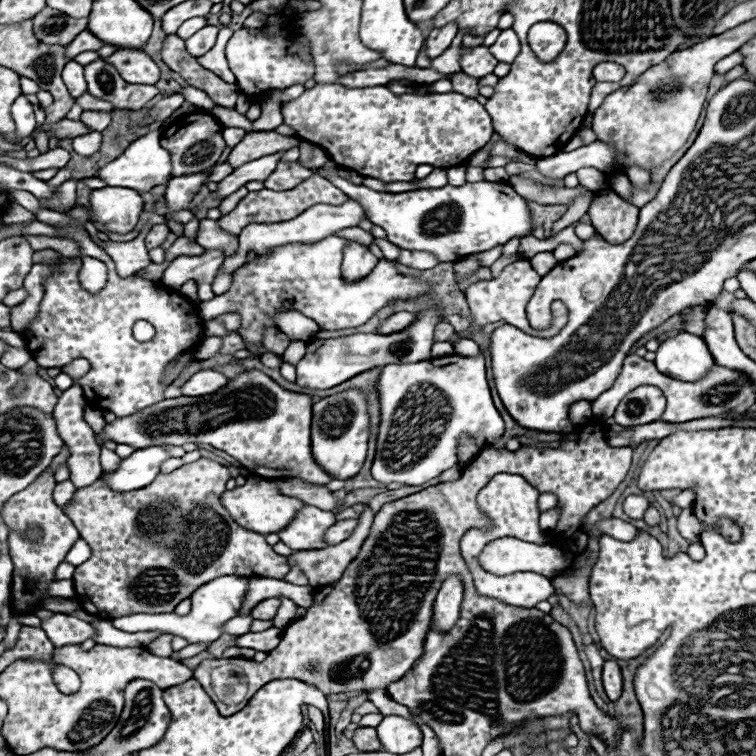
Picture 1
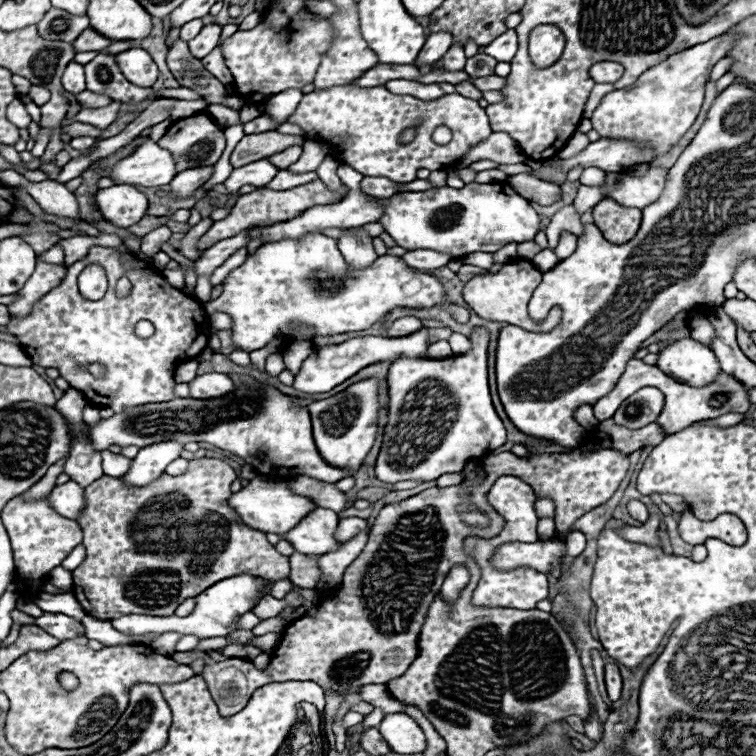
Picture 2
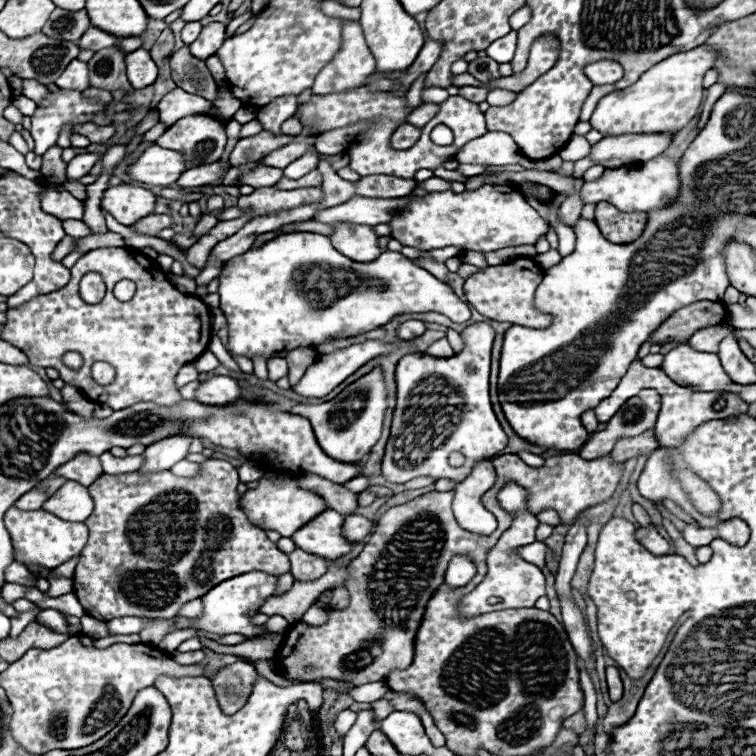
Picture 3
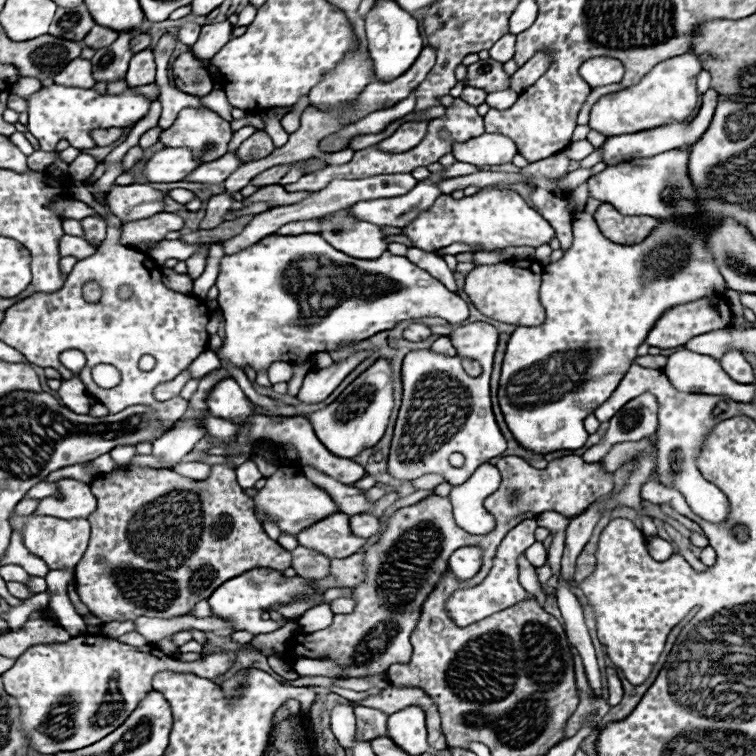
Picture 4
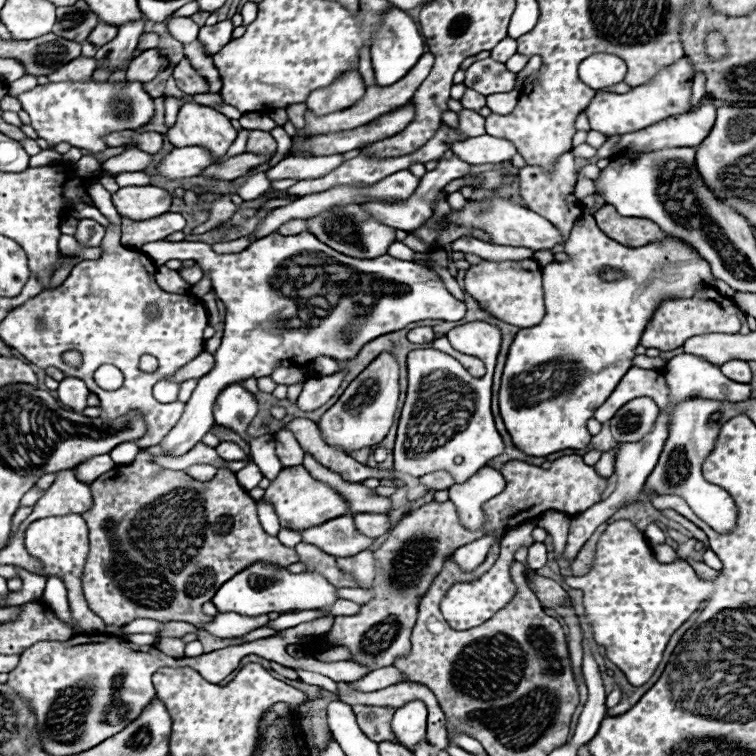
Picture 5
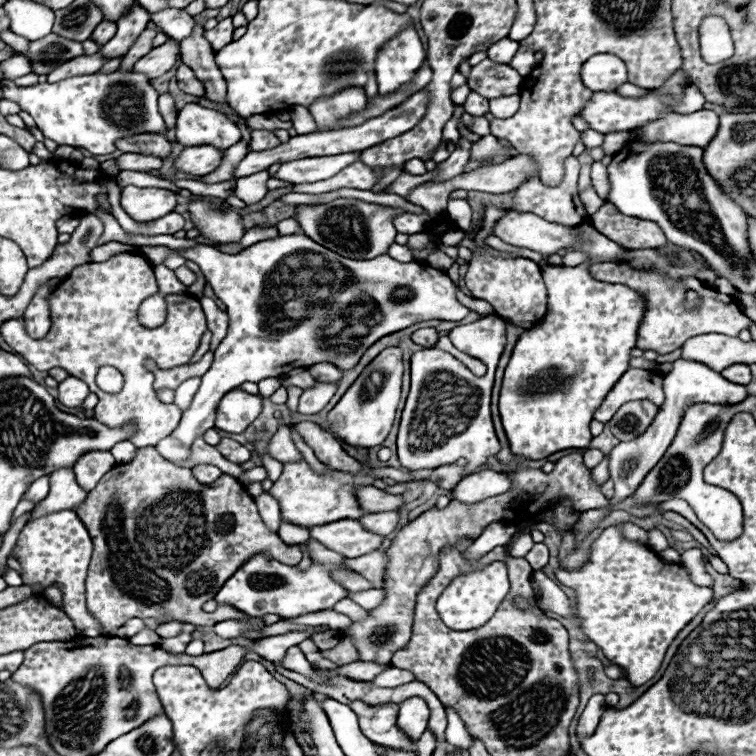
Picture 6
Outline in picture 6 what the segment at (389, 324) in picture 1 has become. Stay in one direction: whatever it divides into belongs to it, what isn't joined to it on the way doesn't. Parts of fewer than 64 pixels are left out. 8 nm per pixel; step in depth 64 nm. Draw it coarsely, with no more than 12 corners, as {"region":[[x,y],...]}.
{"region":[[420,328],[410,338],[428,348],[436,344],[434,328]]}

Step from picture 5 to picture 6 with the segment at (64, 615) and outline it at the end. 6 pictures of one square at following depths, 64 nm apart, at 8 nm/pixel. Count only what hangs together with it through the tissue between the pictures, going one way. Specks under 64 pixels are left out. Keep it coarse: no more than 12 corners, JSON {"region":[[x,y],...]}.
{"region":[[58,586],[44,590],[46,600],[62,610],[62,592]]}

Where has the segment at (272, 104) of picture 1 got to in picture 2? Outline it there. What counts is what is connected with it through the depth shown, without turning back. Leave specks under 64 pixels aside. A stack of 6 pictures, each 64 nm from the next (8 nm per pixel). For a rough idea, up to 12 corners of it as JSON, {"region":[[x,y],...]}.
{"region":[[264,112],[244,124],[244,132],[266,132],[278,124]]}

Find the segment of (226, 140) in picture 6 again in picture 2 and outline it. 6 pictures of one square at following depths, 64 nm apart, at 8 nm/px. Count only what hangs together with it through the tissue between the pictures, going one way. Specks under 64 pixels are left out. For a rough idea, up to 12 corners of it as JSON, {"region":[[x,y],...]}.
{"region":[[212,116],[172,122],[158,140],[176,172],[214,166],[226,146]]}

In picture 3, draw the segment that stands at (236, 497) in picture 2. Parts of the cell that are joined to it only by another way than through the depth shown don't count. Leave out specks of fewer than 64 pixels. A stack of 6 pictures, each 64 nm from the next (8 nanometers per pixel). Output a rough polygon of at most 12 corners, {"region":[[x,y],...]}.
{"region":[[286,472],[240,496],[262,530],[292,536],[328,506]]}

